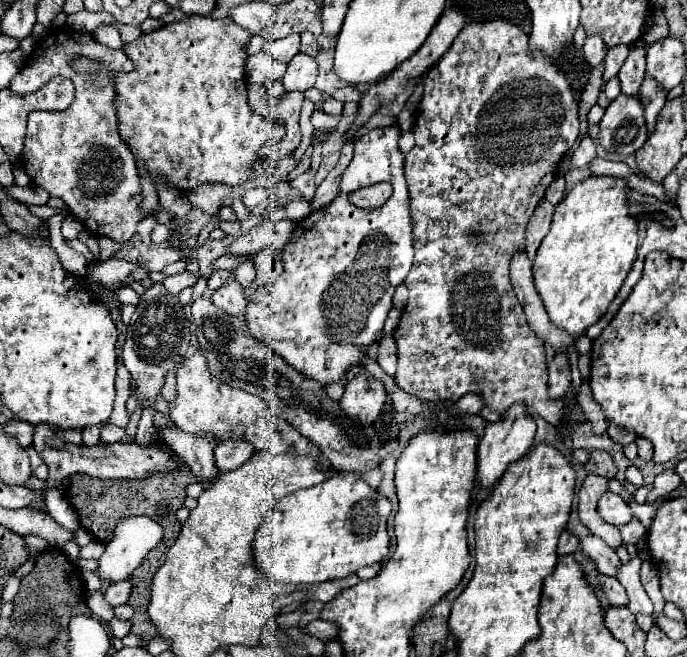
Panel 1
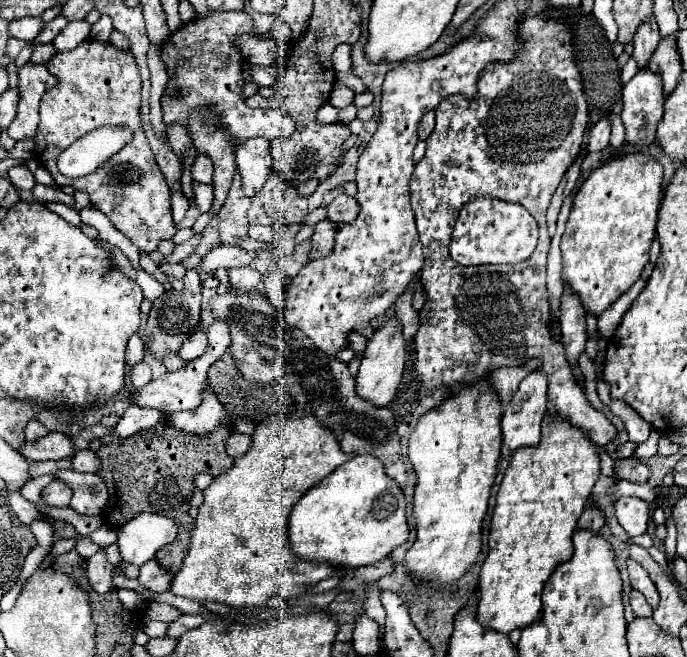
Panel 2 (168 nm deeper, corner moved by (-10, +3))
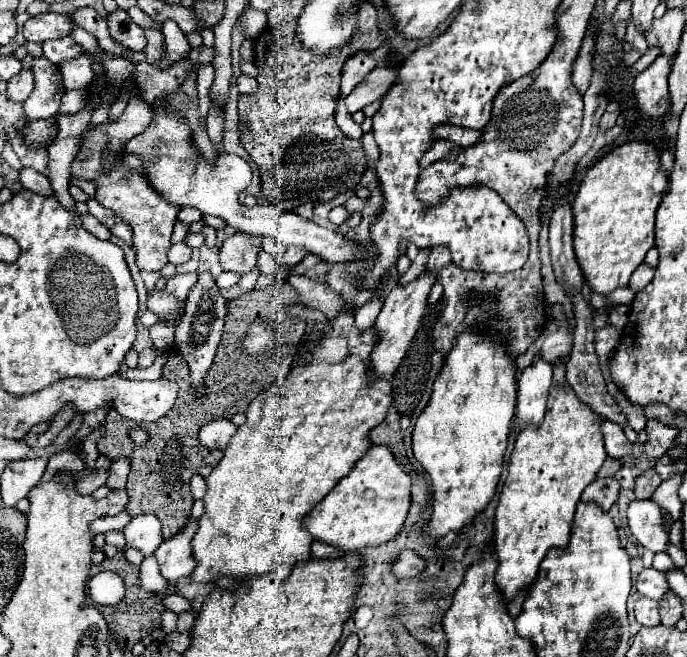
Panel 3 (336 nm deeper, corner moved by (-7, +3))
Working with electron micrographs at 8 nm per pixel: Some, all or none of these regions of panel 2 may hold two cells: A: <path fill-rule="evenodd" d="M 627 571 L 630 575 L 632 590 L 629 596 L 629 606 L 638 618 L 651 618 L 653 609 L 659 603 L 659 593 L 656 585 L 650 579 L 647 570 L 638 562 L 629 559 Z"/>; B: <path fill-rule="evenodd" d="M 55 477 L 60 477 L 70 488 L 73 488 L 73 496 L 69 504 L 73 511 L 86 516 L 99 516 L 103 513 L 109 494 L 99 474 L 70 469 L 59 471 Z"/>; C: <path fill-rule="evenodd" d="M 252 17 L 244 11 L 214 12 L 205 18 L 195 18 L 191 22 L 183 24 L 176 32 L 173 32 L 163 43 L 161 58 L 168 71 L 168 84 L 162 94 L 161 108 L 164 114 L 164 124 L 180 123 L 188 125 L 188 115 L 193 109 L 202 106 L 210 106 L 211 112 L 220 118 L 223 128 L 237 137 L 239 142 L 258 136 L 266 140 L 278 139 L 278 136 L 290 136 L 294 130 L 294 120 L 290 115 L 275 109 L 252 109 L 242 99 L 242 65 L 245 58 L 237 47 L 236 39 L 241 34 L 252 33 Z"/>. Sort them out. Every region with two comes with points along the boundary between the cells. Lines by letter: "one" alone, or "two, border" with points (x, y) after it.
A: two, border (632, 589), (636, 589), (652, 609)
B: one
C: one

